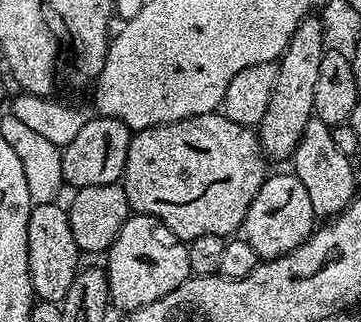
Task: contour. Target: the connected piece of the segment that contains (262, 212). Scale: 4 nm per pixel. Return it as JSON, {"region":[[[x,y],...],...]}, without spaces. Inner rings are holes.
{"region":[[[270,174],[259,189],[259,193],[255,193],[245,214],[243,237],[249,242],[251,249],[255,249],[258,257],[265,261],[278,259],[280,255],[289,255],[315,230],[311,197],[307,197],[303,181],[299,181],[296,174],[288,174]]]}

